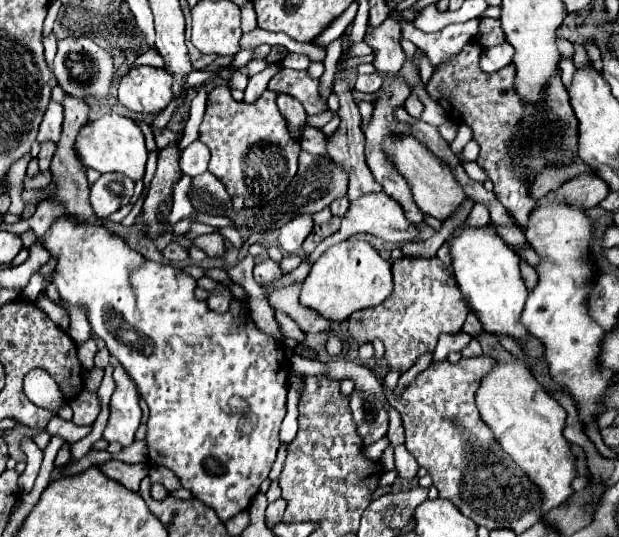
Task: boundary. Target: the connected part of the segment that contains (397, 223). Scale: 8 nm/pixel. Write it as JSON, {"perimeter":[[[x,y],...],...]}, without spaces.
{"perimeter":[[[370,193],[370,195],[362,195],[360,199],[352,201],[350,205],[350,211],[348,215],[344,215],[342,219],[342,227],[338,233],[330,235],[328,239],[324,239],[310,255],[308,255],[308,263],[316,263],[318,257],[332,245],[340,243],[340,241],[346,241],[348,237],[352,235],[358,235],[358,233],[370,233],[370,235],[376,235],[384,241],[394,241],[394,243],[402,243],[402,241],[416,241],[418,239],[418,229],[414,223],[410,223],[400,207],[398,201],[394,201],[392,197],[388,197],[386,193]]]}

